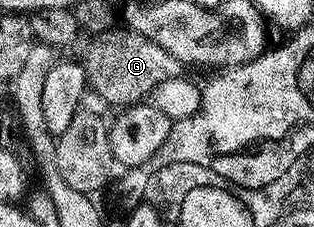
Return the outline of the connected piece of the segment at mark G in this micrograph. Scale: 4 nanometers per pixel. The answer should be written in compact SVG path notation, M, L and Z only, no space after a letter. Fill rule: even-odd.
M112 29L103 35L94 36L91 48L87 51L85 66L89 72L89 87L96 91L115 109L126 109L134 104L144 102L161 85L161 81L169 81L173 77L183 75L185 64L177 61L173 53L161 49L149 37L141 37L141 33L130 29Z

